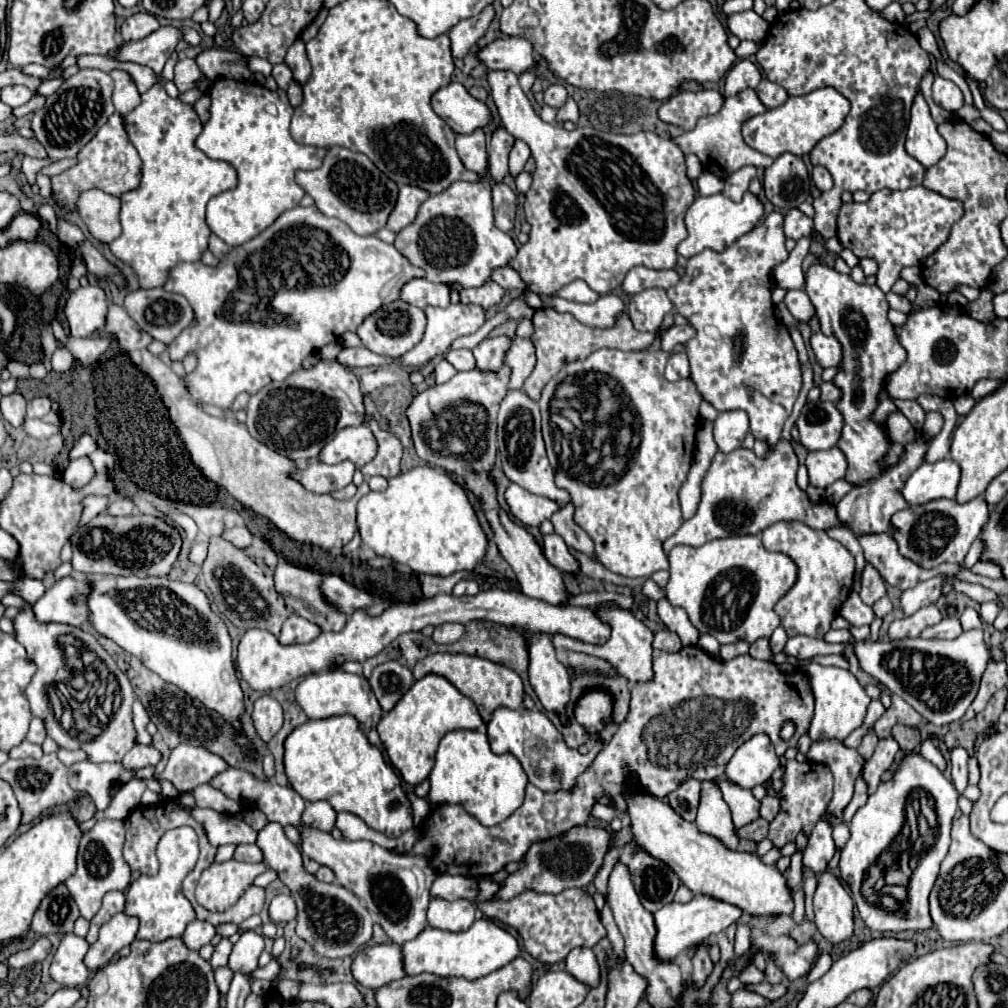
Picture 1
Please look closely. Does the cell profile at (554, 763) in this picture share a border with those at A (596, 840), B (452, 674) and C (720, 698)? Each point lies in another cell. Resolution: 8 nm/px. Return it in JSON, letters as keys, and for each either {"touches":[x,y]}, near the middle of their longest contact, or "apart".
{"A":"apart","B":{"touches":[501,707]},"C":{"touches":[576,780]}}

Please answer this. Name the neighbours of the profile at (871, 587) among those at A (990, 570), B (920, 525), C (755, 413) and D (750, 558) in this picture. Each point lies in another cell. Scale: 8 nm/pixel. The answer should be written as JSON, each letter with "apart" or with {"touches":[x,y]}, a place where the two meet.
{"A":"apart","B":"apart","C":"apart","D":"apart"}

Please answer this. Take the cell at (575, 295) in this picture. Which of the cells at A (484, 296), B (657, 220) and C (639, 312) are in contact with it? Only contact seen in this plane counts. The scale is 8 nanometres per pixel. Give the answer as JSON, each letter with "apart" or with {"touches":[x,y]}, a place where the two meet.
{"A":"apart","B":{"touches":[584,281]},"C":"apart"}

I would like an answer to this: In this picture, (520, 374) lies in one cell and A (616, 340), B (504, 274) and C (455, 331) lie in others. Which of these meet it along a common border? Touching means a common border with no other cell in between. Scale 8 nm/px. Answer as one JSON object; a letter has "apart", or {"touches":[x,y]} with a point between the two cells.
{"A":{"touches":[534,364]},"B":"apart","C":"apart"}

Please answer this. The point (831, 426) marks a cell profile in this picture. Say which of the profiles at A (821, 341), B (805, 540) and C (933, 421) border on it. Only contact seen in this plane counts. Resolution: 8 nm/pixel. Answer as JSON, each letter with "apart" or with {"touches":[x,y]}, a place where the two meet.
{"A":"apart","B":"apart","C":"apart"}

